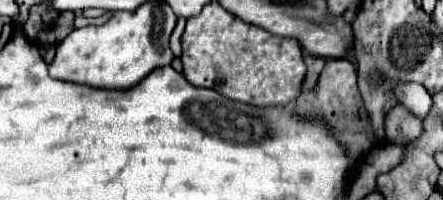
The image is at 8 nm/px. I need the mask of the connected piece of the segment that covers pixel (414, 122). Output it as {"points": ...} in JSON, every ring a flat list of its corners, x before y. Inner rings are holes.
{"points":[[394,107,386,117,386,137,388,141,414,141,422,133,422,117,408,113,406,107]]}

